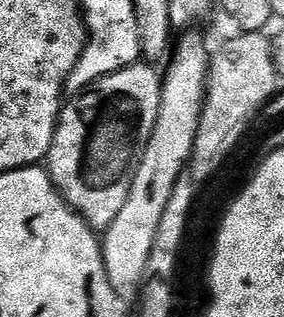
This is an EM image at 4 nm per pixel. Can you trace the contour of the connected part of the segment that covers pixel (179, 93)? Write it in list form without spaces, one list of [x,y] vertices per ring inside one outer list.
[[[192,33],[181,34],[180,44],[177,47],[175,44],[171,52],[172,64],[169,65],[168,72],[165,70],[162,75],[160,108],[156,124],[147,145],[138,156],[125,204],[119,210],[118,217],[114,217],[114,221],[102,235],[104,268],[108,280],[124,301],[137,298],[163,210],[166,209],[175,183],[189,166],[196,144],[196,134],[200,128],[210,51],[209,48],[204,48],[204,43],[198,36],[190,34]]]

